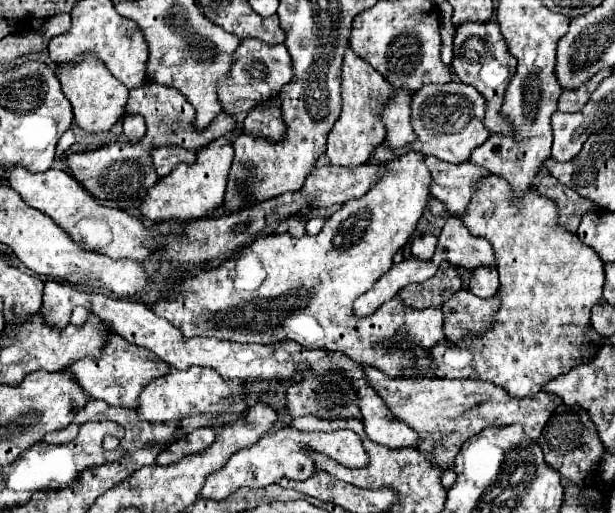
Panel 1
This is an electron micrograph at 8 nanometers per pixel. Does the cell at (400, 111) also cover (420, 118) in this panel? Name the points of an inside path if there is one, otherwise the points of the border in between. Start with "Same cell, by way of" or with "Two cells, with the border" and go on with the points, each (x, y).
Two cells, with the border (384, 144), (388, 145), (389, 149), (398, 149), (405, 148), (414, 141), (414, 131), (411, 125), (411, 93)

